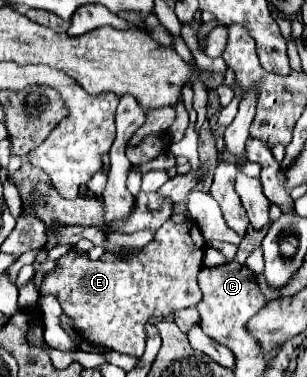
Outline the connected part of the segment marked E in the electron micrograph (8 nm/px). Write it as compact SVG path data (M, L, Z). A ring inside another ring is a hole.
M167 220L155 234L155 240L149 242L145 248L137 250L135 258L119 260L113 254L103 254L99 260L89 260L85 254L67 252L57 262L59 268L49 272L41 294L55 294L59 298L61 308L67 316L83 330L83 336L91 344L107 346L109 350L143 356L145 350L145 324L149 318L167 318L181 308L195 306L201 300L201 292L197 286L197 272L203 268L203 254L205 254L205 240L197 226L197 234L191 232L191 222L173 224Z

